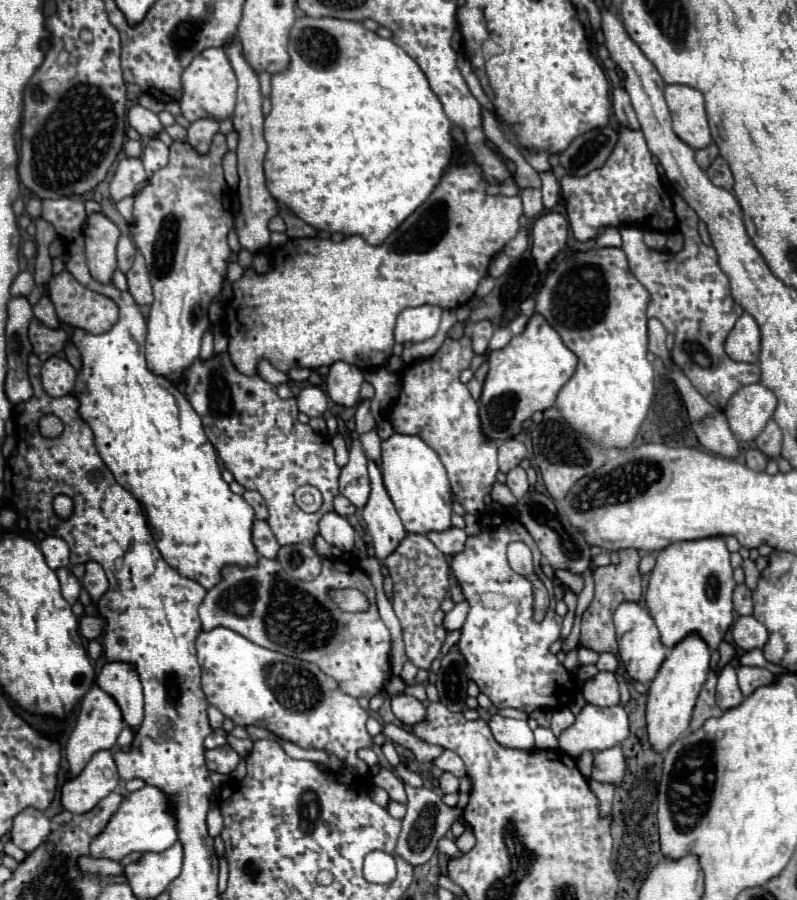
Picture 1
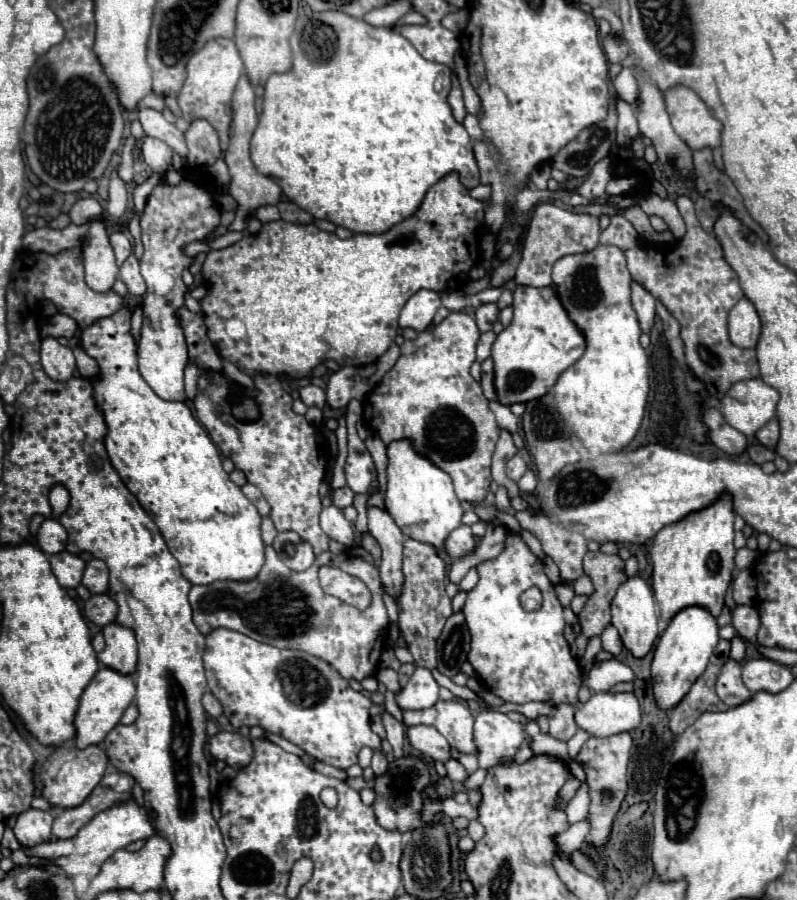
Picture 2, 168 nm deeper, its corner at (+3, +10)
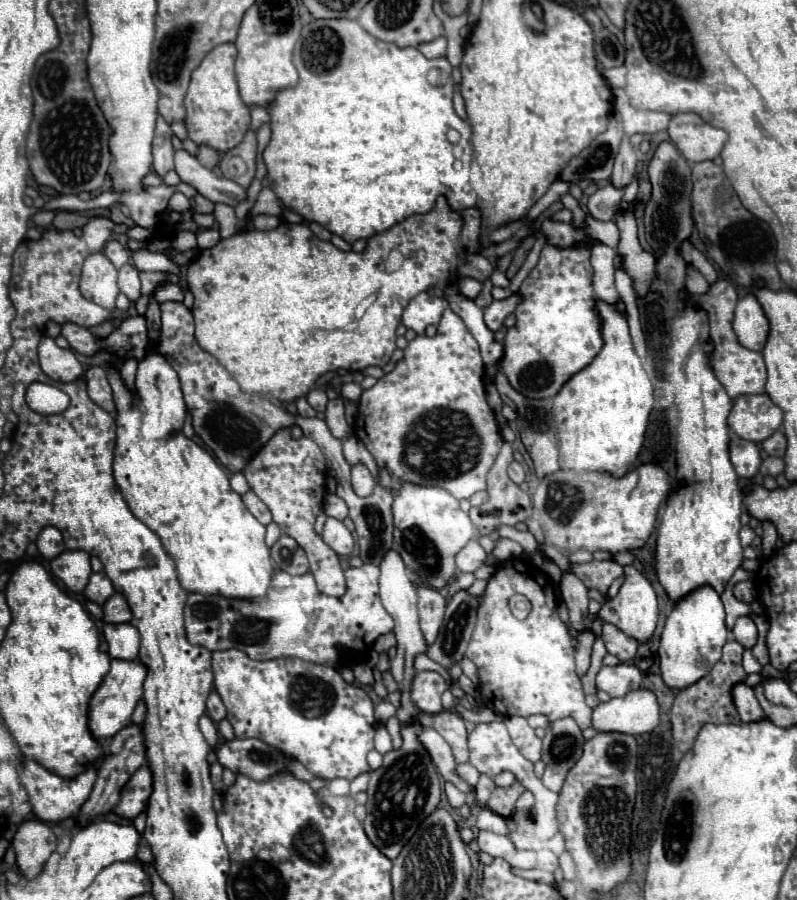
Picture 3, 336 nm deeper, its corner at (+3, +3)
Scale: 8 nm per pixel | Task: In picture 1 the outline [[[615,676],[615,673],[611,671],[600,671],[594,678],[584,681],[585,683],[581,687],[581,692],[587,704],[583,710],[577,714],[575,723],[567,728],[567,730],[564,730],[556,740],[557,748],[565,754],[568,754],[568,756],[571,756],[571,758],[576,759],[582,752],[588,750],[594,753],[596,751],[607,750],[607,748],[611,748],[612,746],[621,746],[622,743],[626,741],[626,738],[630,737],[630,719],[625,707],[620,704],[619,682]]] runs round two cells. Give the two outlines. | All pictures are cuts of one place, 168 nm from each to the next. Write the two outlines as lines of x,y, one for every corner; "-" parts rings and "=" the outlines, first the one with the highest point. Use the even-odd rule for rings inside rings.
600,671
584,681
581,692
585,701
594,706
613,707
620,704
619,682
611,671
=
587,703
583,710
577,714
575,723
559,735
556,745
562,752
576,759
582,752
588,750
594,753
607,750
612,746
621,746
627,737
630,737
630,719
623,705
602,707

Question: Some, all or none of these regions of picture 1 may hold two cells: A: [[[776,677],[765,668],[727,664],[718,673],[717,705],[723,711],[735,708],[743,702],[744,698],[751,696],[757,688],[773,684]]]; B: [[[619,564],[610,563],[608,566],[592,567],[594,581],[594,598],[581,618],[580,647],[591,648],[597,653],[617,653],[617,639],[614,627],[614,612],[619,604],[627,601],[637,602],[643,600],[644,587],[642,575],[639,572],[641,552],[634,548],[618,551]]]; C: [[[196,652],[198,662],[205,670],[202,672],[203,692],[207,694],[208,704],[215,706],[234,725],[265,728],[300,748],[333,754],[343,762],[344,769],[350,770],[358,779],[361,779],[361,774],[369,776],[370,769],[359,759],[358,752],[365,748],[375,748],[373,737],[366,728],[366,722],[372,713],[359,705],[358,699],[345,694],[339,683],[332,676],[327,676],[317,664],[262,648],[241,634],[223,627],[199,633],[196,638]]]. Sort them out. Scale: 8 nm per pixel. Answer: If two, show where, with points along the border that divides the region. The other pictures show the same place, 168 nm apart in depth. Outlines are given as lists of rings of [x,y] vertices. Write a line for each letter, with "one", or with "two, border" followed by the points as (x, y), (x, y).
A: two, border (737, 665), (735, 672), (738, 688), (744, 697)
B: one
C: one

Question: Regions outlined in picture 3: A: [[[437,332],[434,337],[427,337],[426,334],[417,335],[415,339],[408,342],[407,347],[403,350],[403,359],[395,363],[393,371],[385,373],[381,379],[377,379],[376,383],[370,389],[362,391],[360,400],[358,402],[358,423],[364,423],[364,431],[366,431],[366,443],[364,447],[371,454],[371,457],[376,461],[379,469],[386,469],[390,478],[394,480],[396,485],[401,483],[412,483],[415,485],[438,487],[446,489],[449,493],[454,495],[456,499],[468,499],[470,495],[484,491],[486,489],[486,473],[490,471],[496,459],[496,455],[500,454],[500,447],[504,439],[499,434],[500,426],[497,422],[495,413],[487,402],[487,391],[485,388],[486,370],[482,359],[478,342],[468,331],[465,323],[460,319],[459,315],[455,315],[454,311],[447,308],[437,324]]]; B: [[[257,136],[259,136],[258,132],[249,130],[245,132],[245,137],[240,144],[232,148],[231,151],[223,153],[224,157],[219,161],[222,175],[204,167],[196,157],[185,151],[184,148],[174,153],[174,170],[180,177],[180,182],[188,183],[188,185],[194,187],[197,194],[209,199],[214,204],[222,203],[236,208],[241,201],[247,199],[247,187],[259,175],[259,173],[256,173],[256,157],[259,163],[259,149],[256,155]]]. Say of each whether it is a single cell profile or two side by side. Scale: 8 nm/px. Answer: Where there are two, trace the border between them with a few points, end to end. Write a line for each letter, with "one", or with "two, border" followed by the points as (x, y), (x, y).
A: one
B: two, border (222, 175), (235, 180), (246, 189)

